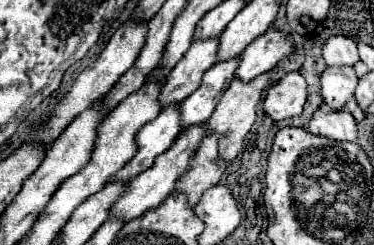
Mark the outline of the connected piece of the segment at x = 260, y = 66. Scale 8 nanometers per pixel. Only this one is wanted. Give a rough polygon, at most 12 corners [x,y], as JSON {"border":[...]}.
{"border":[[270,27],[246,47],[234,75],[240,81],[270,71],[292,53],[286,35]]}

